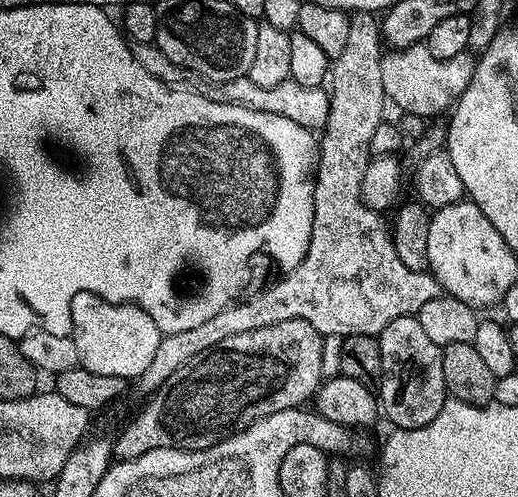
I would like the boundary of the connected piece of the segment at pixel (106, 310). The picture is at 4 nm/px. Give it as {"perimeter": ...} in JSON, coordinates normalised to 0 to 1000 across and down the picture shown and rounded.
{"perimeter":[[[178,588],[143,592],[135,616],[139,686],[151,696],[154,738],[174,753],[212,753],[220,761],[261,767],[297,728],[313,670],[297,656],[297,640],[264,612],[222,612]]]}

